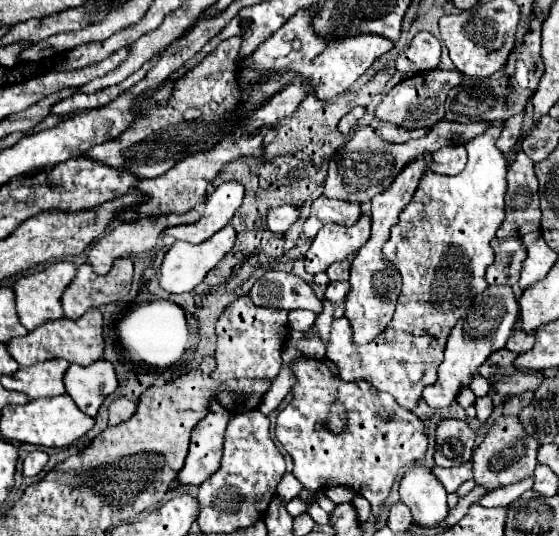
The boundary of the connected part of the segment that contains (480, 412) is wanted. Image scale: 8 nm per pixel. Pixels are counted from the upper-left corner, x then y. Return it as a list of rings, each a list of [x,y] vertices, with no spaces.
[[[488,394],[482,396],[482,398],[476,398],[474,406],[476,406],[476,418],[480,422],[486,422],[490,418],[490,414],[492,414],[492,398]]]

